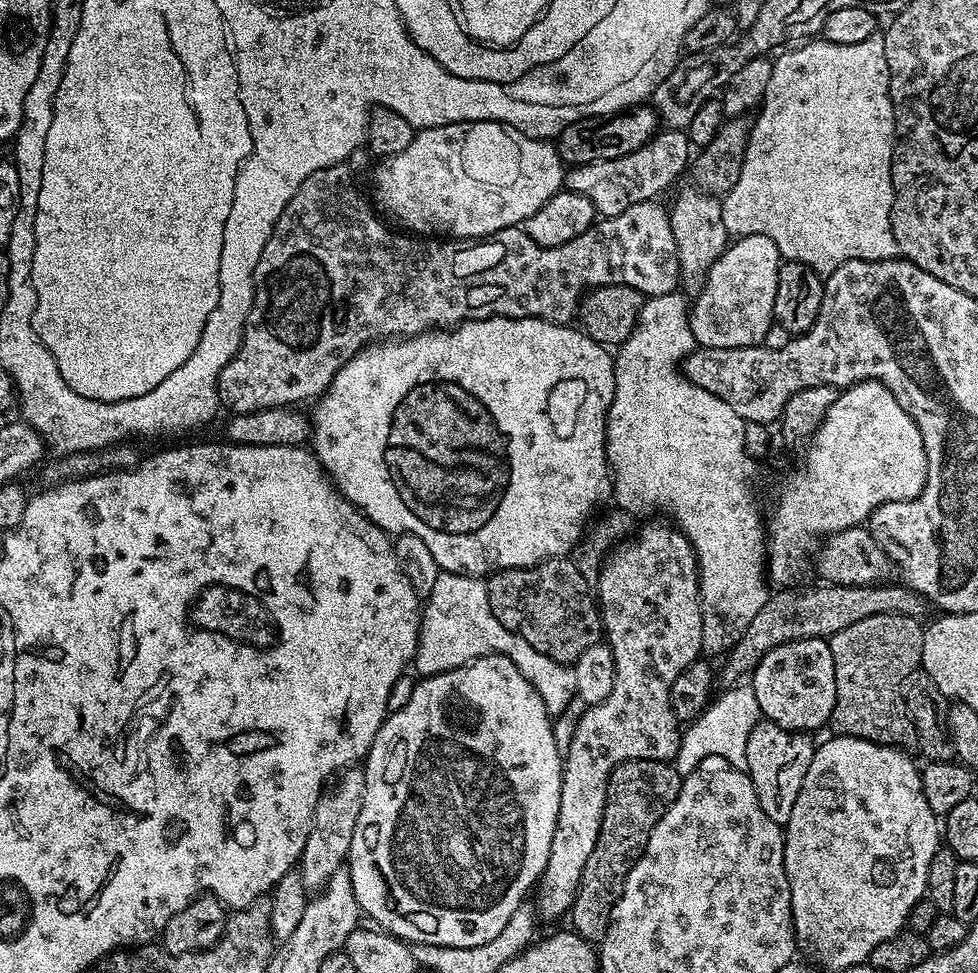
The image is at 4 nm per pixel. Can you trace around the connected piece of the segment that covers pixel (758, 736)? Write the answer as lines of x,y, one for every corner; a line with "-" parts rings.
763,718
750,730
750,738
746,738
748,777
754,782
762,810
778,825
787,826
790,822
794,802
798,802
798,790
802,790
802,778
810,770
814,744
808,740
811,739
805,733
791,732

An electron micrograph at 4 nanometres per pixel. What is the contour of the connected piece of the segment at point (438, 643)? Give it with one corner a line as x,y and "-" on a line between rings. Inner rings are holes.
441,572
439,578
434,582
434,590
430,590
430,594
422,604
414,668
420,671
421,677
433,676
439,672
454,670
458,666
469,664
470,661
478,659
479,656
508,656
510,662
514,662
522,675
532,683
534,690
542,698
548,715
553,718
562,714
562,710
566,709
570,700
577,695
575,674
569,665
560,664
554,658
534,650
518,632
511,632
502,626
497,618
494,618
494,614
490,610
490,602
487,601
487,586
481,577
463,576
457,572

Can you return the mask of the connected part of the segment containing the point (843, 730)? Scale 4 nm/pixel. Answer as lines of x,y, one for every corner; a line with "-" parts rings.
870,614
870,618
862,618
862,622
854,622
854,626
846,626
846,630
838,630
838,634
827,637
830,646
830,654
834,654
834,686
836,687
836,701
830,721
831,727
836,727
835,731
841,736
853,736
866,742
875,744
885,744
887,748
899,748
901,750
912,750
917,747
918,741
914,722
906,710
904,701
904,683
910,678
910,674
921,671
922,665
922,642
924,641
925,625
919,620
910,618
906,614

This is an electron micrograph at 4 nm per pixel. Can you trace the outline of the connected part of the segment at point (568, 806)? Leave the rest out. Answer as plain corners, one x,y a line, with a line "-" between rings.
660,520
642,525
640,533
638,528
631,538
617,543
600,565
600,574
594,584
594,595
603,624
603,639
613,652
613,689
604,701
587,705
562,764
554,838
550,842
548,864
534,888
534,912
540,920
556,920
559,916
567,917
571,913
582,870
586,870
586,862
598,842
598,830
602,826
606,802
606,785
612,771
627,760
672,762
680,749
682,724
672,709
670,690
674,686
674,678
678,678
682,670
702,656
704,623
700,609
700,565
696,563
690,542
680,533
679,528

